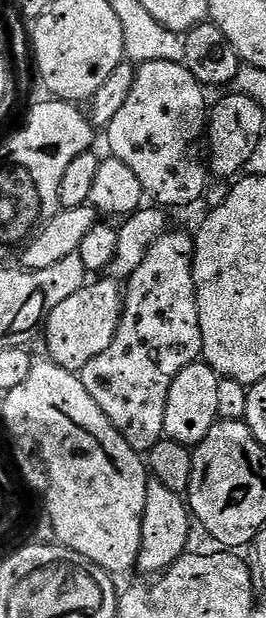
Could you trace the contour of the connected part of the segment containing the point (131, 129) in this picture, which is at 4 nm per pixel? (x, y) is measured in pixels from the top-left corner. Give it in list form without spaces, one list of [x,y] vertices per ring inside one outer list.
[[[157,60],[137,65],[136,82],[132,82],[132,94],[118,111],[116,118],[105,125],[106,140],[110,143],[109,155],[124,162],[140,178],[140,186],[155,205],[167,210],[186,208],[194,204],[206,192],[208,160],[204,155],[204,137],[208,132],[208,103],[204,85],[181,62]]]

